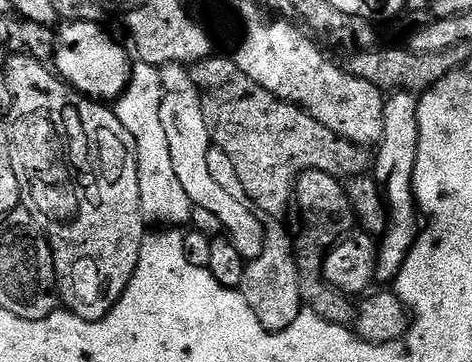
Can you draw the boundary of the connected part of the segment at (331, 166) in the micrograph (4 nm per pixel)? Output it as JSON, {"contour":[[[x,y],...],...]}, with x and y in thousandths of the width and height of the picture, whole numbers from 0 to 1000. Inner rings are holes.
{"contour":[[[445,157],[428,163],[417,193],[432,207],[428,238],[451,246],[456,265],[428,276],[426,298],[434,307],[434,331],[443,337],[443,367],[449,392],[472,412],[489,434],[498,467],[506,478],[506,500],[515,500],[521,541],[530,552],[553,558],[551,580],[570,599],[604,599],[623,569],[623,517],[629,494],[644,472],[682,470],[725,500],[737,500],[750,483],[769,483],[784,470],[786,428],[744,390],[710,373],[691,345],[678,343],[667,323],[638,304],[621,285],[587,273],[561,243],[553,243],[517,204],[492,160],[460,163]]]}

